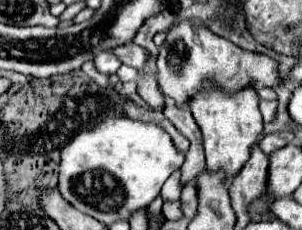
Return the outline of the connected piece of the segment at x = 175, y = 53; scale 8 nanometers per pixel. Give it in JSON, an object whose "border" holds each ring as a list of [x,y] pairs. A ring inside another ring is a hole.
{"border":[[[200,19],[180,21],[178,25],[172,25],[166,31],[166,41],[162,43],[158,55],[160,91],[166,97],[174,99],[178,105],[184,105],[194,93],[200,91],[200,83],[206,77],[216,79],[226,91],[236,91],[246,85],[274,87],[278,83],[278,71],[274,59],[236,47],[228,39],[212,33]]]}

